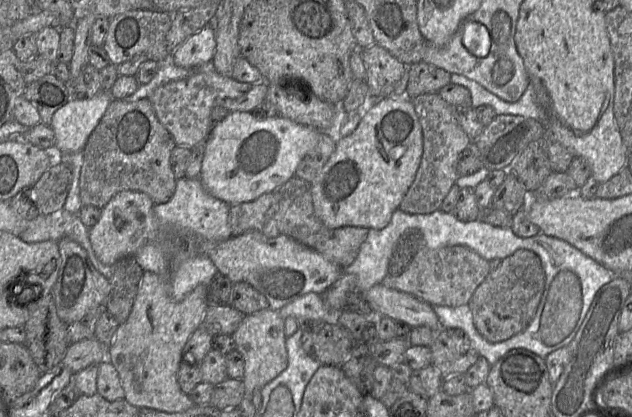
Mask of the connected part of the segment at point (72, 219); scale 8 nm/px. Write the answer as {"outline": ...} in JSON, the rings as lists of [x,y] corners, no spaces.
{"outline":[[[65,209],[47,215],[39,214],[27,222],[27,228],[20,234],[20,238],[26,243],[70,238],[86,250],[95,269],[105,278],[109,280],[113,274],[112,266],[103,264],[96,257],[89,238],[89,228],[83,224],[78,214]]]}

